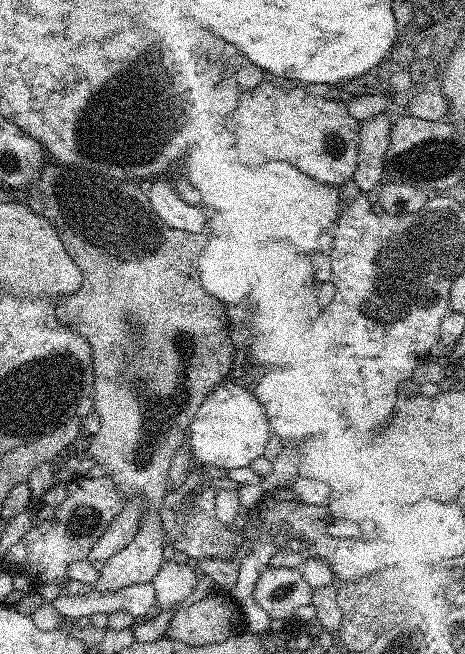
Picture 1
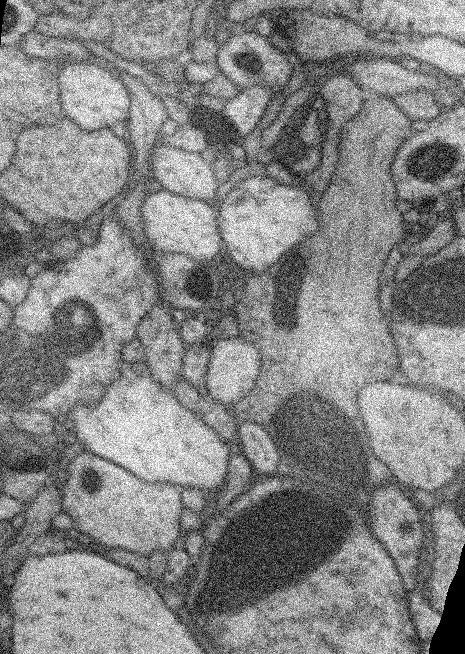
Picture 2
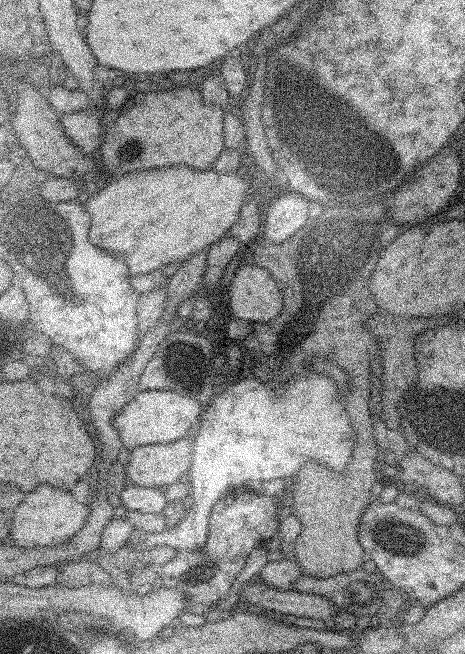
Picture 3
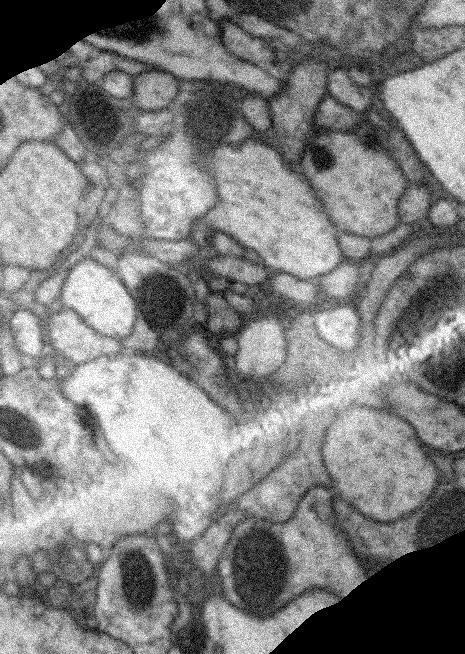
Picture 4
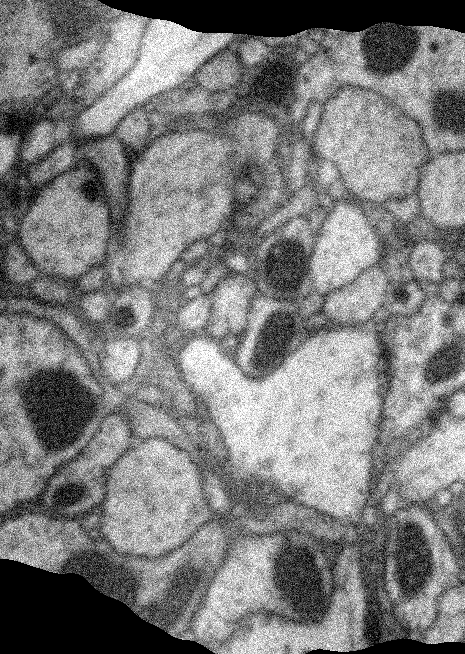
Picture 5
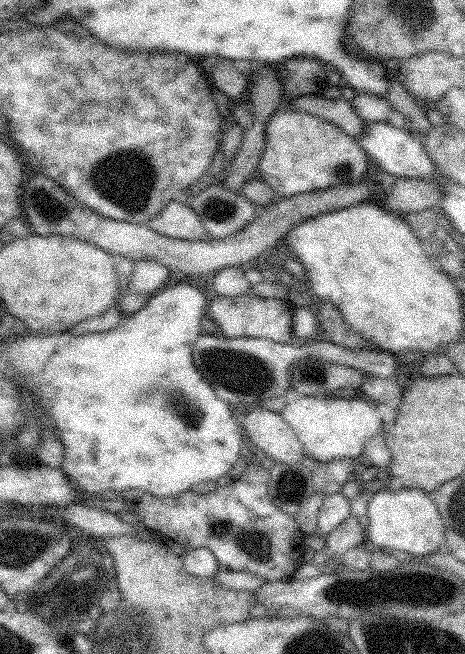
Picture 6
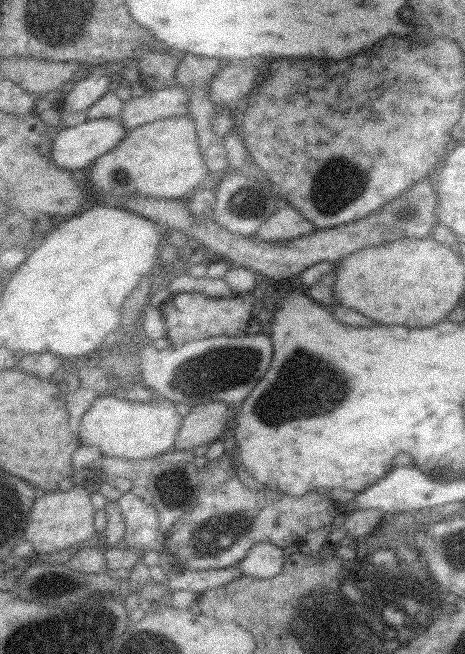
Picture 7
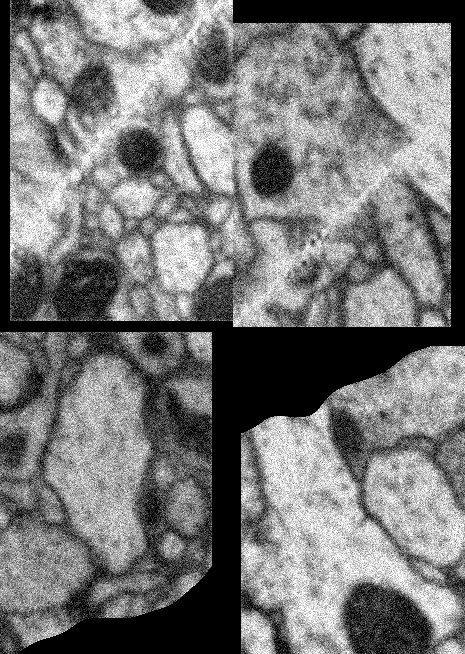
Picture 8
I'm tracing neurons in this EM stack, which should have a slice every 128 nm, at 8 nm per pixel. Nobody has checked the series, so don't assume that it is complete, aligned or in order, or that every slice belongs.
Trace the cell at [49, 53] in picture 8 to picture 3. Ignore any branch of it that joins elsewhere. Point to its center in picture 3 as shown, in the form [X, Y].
[242, 521]

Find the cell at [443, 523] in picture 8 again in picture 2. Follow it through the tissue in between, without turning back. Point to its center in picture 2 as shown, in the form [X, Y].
[424, 440]

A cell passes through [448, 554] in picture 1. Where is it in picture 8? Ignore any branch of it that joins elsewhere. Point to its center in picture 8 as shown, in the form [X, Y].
[181, 257]

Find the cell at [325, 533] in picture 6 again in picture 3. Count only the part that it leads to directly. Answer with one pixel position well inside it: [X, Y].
[139, 499]

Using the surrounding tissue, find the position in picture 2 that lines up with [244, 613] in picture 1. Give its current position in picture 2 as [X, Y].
[286, 38]

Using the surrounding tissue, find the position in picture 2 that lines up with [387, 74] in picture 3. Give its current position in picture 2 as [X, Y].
[322, 609]

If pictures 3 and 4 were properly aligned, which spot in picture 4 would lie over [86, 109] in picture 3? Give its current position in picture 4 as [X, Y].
[345, 100]

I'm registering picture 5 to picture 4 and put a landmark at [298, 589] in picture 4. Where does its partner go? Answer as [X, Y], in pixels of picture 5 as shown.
[262, 598]

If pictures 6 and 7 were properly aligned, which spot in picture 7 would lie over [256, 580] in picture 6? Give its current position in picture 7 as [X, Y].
[208, 580]

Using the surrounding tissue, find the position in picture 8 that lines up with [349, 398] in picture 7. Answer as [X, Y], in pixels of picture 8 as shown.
[354, 613]

